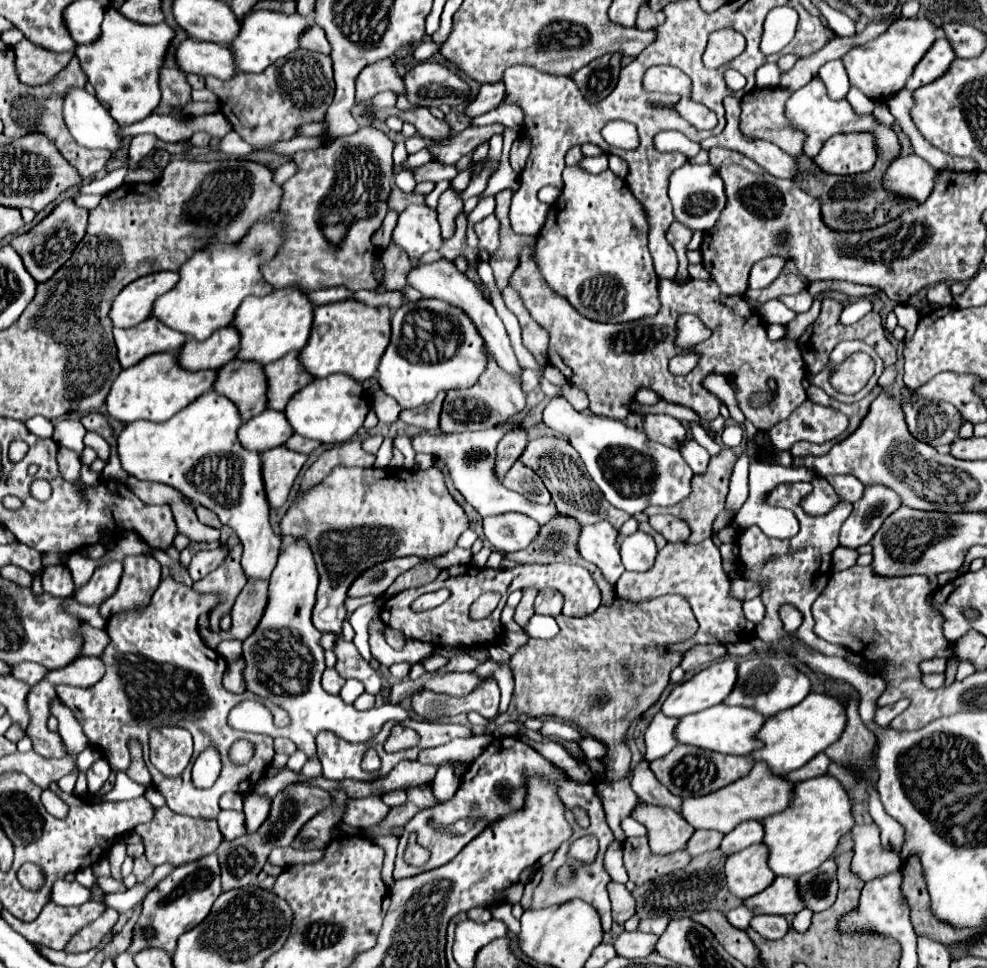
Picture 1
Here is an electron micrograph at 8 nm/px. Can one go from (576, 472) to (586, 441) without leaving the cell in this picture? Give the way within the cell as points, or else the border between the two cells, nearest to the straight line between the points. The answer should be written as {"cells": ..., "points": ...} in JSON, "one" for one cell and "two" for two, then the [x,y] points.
{"cells":"two","points":[[561,436],[569,439],[571,446],[579,453],[584,465],[587,467],[587,472],[597,483],[605,498],[613,506],[630,514],[630,517]]}

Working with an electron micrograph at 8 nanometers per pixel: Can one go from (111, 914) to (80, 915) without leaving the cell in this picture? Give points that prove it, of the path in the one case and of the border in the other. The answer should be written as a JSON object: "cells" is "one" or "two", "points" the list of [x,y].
{"cells":"two","points":[[65,951],[67,944],[85,926],[87,926],[87,924],[93,923],[95,920],[97,920],[97,918],[100,918],[105,913],[107,906]]}

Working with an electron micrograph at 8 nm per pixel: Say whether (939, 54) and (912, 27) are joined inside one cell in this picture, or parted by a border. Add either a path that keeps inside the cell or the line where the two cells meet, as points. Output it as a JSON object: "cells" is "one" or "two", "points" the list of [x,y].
{"cells":"two","points":[[906,88],[906,83],[908,83],[908,79],[912,76],[915,67],[924,58],[929,48],[936,43],[939,34]]}

